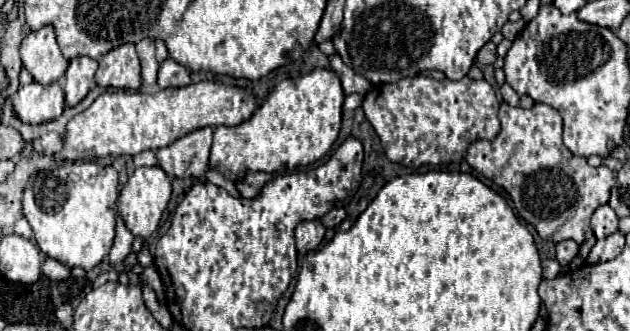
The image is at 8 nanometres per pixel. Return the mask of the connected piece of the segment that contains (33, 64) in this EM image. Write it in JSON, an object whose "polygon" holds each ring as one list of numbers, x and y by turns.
{"polygon":[[50,25,24,37,20,45,20,57,34,81,42,85,58,81,68,67,68,59,64,59]]}

